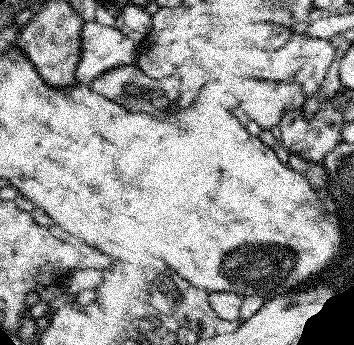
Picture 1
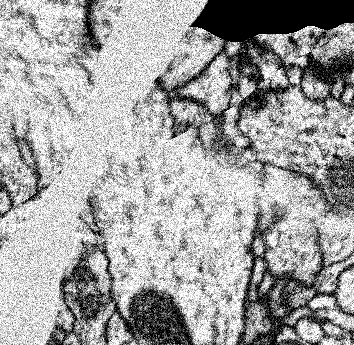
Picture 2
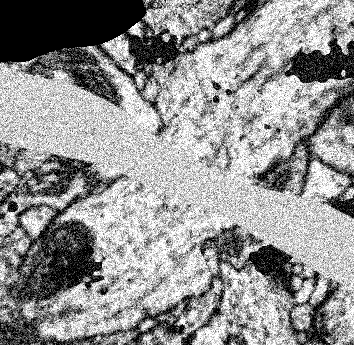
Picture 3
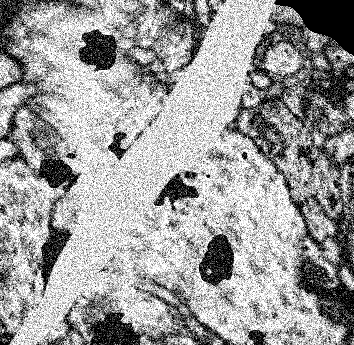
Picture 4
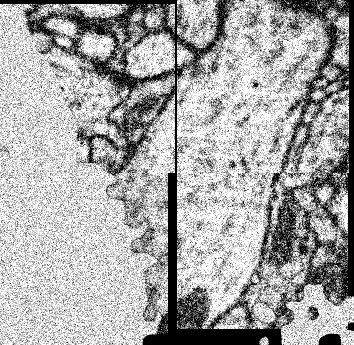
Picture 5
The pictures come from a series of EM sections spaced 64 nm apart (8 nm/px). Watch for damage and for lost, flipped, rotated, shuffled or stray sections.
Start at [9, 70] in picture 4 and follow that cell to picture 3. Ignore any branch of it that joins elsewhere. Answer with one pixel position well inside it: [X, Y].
[350, 139]

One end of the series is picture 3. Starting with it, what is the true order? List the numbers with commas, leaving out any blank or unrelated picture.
3, 2, 1, 5, 4

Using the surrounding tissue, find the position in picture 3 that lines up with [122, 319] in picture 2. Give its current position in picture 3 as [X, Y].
[45, 221]

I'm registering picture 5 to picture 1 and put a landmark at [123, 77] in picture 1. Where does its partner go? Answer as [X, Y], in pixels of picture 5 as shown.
[147, 85]

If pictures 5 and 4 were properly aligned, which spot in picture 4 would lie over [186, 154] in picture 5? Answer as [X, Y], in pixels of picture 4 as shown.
[102, 163]

